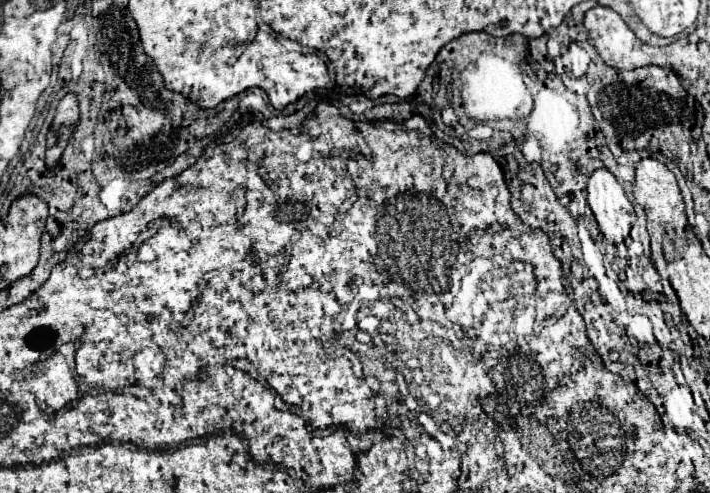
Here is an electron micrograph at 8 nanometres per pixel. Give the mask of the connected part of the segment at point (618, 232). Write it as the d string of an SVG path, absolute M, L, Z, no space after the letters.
M597 169L587 183L587 203L609 243L621 243L635 223L635 211L611 171Z

